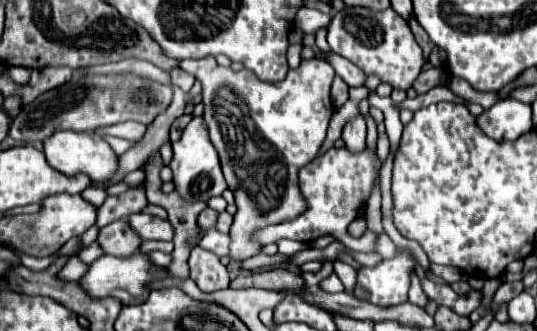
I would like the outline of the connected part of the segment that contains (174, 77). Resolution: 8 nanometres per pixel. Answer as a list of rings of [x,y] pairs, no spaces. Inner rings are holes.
[[[177,68],[177,70],[171,72],[171,84],[173,84],[173,86],[179,86],[185,94],[189,92],[189,88],[192,88],[194,82],[195,78],[181,70],[181,68]]]

